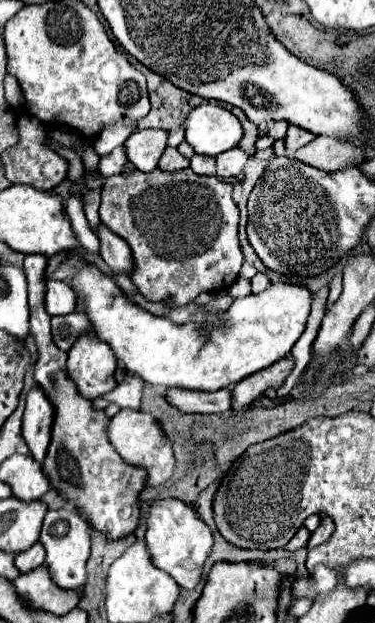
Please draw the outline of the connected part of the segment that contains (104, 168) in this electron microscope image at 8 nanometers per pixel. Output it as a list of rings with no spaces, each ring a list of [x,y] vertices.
[[[119,146],[119,148],[115,148],[111,154],[101,156],[101,160],[99,160],[99,172],[101,172],[105,178],[109,178],[109,176],[113,176],[113,174],[121,174],[121,170],[123,170],[125,164],[127,164],[125,148]]]

